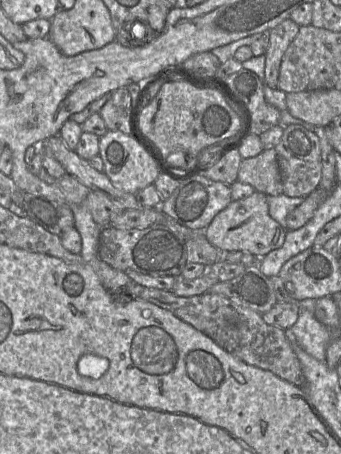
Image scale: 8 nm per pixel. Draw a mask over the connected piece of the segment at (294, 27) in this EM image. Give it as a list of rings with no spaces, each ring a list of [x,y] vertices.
[[[286,19],[270,30],[270,41],[265,53],[265,75],[263,82],[270,88],[278,88],[278,78],[283,55],[299,32],[300,26]]]

